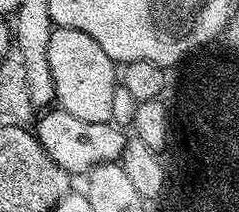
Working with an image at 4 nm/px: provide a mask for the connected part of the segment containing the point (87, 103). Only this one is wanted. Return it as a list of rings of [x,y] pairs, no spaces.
[[[55,27],[52,38],[48,38],[48,70],[52,70],[52,86],[54,87],[54,98],[57,107],[64,109],[68,114],[76,114],[76,118],[84,118],[84,122],[100,122],[101,124],[111,123],[112,94],[116,87],[116,61],[112,58],[108,58],[108,54],[104,54],[104,49],[96,43],[96,38],[84,34],[84,30]]]

